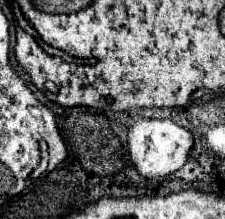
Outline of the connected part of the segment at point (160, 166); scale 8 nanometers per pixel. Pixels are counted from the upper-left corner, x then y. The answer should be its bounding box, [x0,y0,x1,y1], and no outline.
[129,118,193,178]

